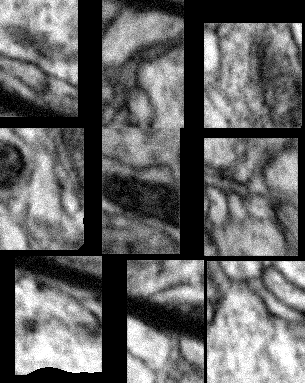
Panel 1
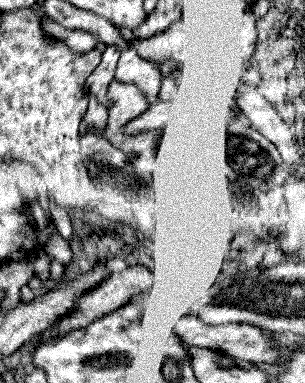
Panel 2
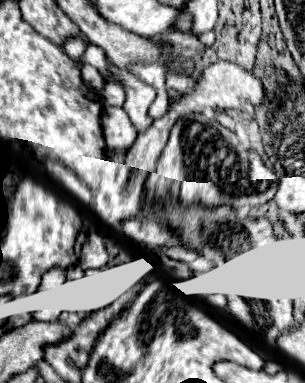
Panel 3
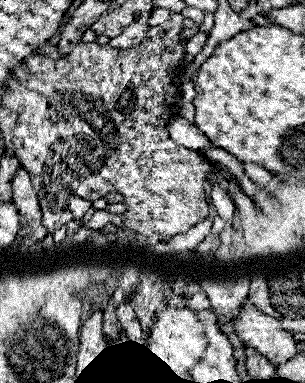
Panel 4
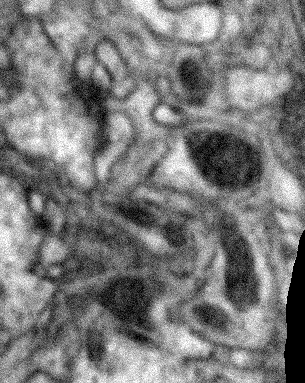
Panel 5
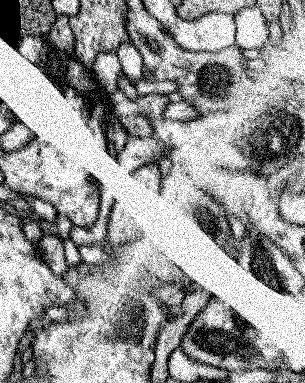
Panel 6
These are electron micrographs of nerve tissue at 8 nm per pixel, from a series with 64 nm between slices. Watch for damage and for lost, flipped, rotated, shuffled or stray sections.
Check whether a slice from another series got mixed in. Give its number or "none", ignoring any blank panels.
4

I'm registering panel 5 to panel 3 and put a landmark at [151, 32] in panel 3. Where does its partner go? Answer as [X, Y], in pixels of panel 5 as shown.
[154, 30]

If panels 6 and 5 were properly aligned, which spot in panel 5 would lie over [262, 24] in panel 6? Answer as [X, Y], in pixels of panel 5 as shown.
[245, 16]

